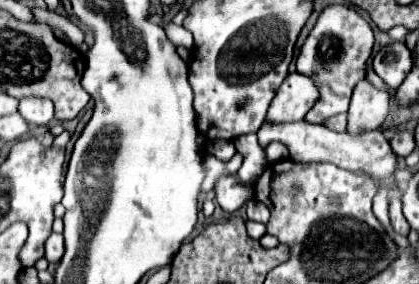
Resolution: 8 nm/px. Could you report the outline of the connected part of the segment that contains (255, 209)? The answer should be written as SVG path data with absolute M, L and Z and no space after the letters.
M249 200L247 202L247 216L253 222L263 222L265 224L267 222L267 206L257 202L257 200Z

